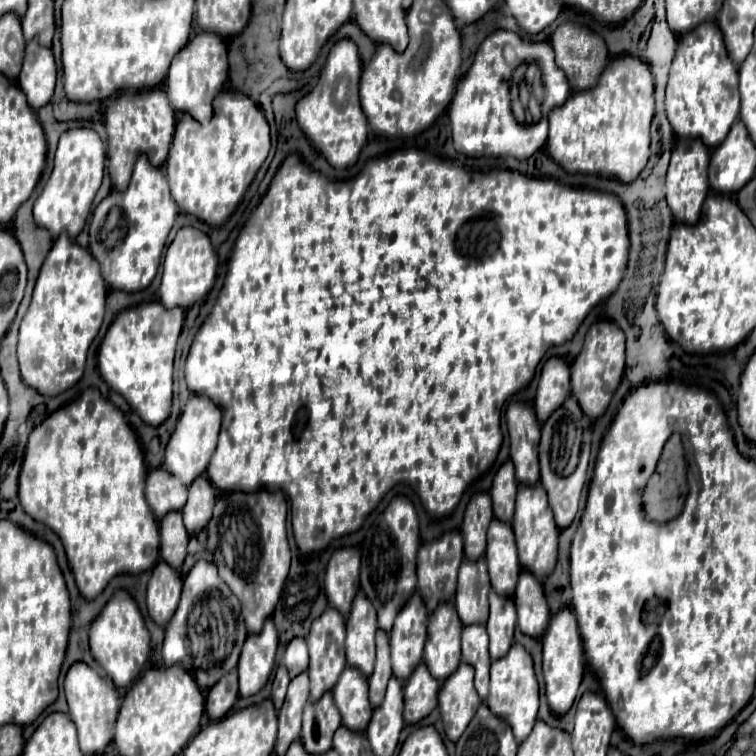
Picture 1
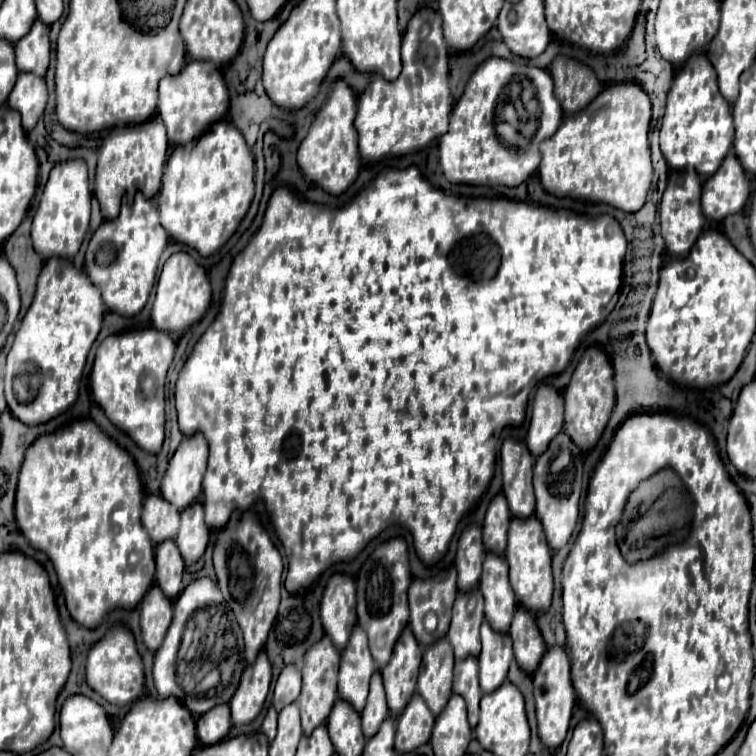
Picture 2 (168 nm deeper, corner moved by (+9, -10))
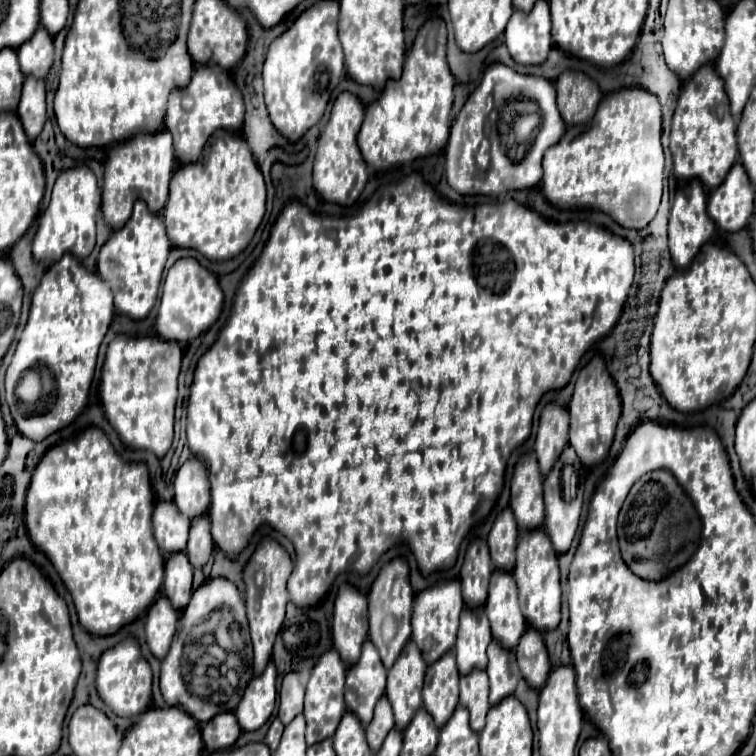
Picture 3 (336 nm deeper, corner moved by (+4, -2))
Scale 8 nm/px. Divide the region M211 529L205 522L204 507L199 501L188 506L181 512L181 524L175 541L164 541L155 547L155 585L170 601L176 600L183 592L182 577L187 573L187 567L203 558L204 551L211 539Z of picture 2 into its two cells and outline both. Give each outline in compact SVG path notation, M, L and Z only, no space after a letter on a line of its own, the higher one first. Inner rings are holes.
M199 501L181 512L181 524L175 544L178 546L186 568L203 558L211 539L211 532L205 522L204 507Z
M164 541L155 547L155 585L170 601L183 592L182 577L187 568L175 541Z

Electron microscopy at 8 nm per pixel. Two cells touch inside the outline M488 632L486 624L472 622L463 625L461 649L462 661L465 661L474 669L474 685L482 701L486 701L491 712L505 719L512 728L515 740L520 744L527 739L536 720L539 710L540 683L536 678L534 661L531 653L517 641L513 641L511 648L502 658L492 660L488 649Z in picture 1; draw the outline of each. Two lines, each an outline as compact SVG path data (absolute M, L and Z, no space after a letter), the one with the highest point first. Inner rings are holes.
M472 622L463 625L461 649L462 661L474 669L474 685L482 701L486 701L490 684L490 649L488 649L488 632L486 624Z
M513 641L505 656L491 661L490 684L486 704L489 705L491 712L509 723L518 744L527 739L533 725L538 720L539 691L540 683L536 678L533 657L519 642Z

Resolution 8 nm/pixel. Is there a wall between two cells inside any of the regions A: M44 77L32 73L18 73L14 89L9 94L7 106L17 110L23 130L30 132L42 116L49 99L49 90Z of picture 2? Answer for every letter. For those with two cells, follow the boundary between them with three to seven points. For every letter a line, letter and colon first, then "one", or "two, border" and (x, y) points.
A: one

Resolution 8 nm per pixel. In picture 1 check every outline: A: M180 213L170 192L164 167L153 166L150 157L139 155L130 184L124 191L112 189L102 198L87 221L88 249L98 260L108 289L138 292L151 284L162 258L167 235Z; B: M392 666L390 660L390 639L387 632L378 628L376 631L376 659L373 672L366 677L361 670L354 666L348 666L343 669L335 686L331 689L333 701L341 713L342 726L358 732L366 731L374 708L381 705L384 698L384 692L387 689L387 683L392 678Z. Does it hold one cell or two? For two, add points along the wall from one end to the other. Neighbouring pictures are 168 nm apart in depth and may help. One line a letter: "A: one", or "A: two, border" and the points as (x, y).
A: one
B: two, border (368, 677), (368, 700), (373, 709)

